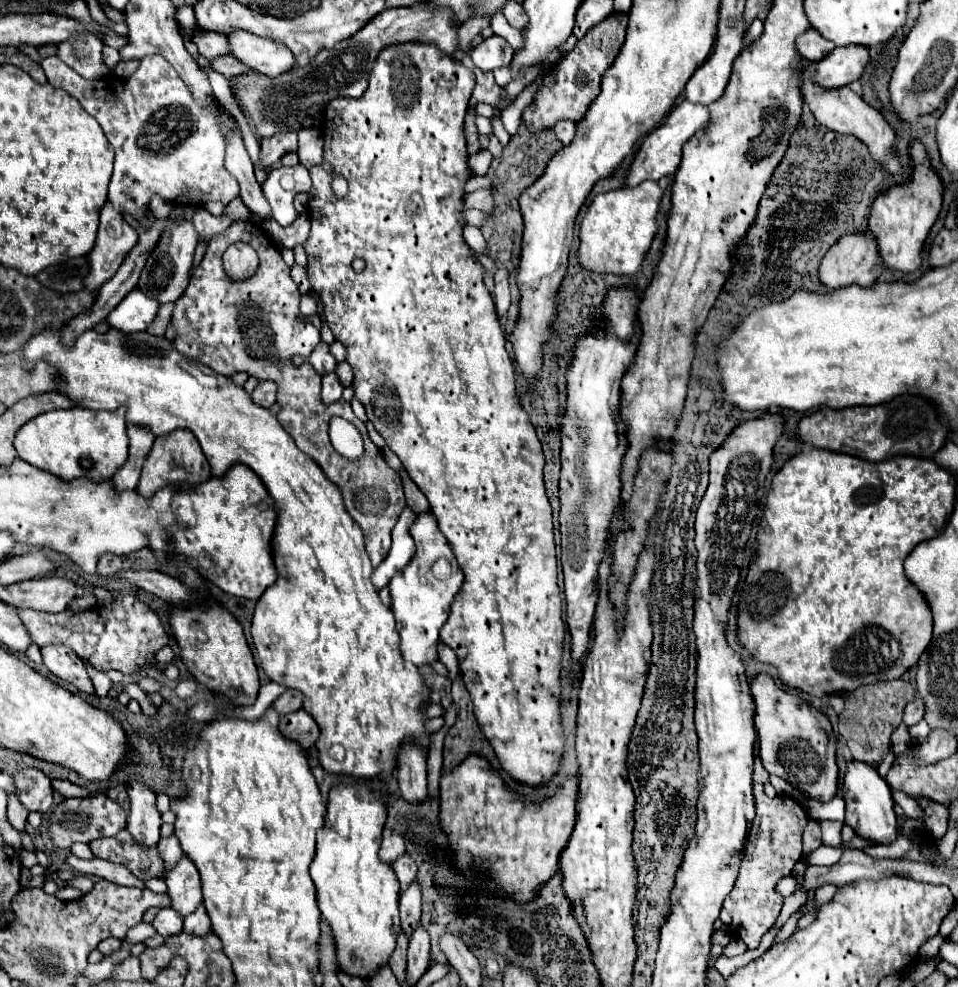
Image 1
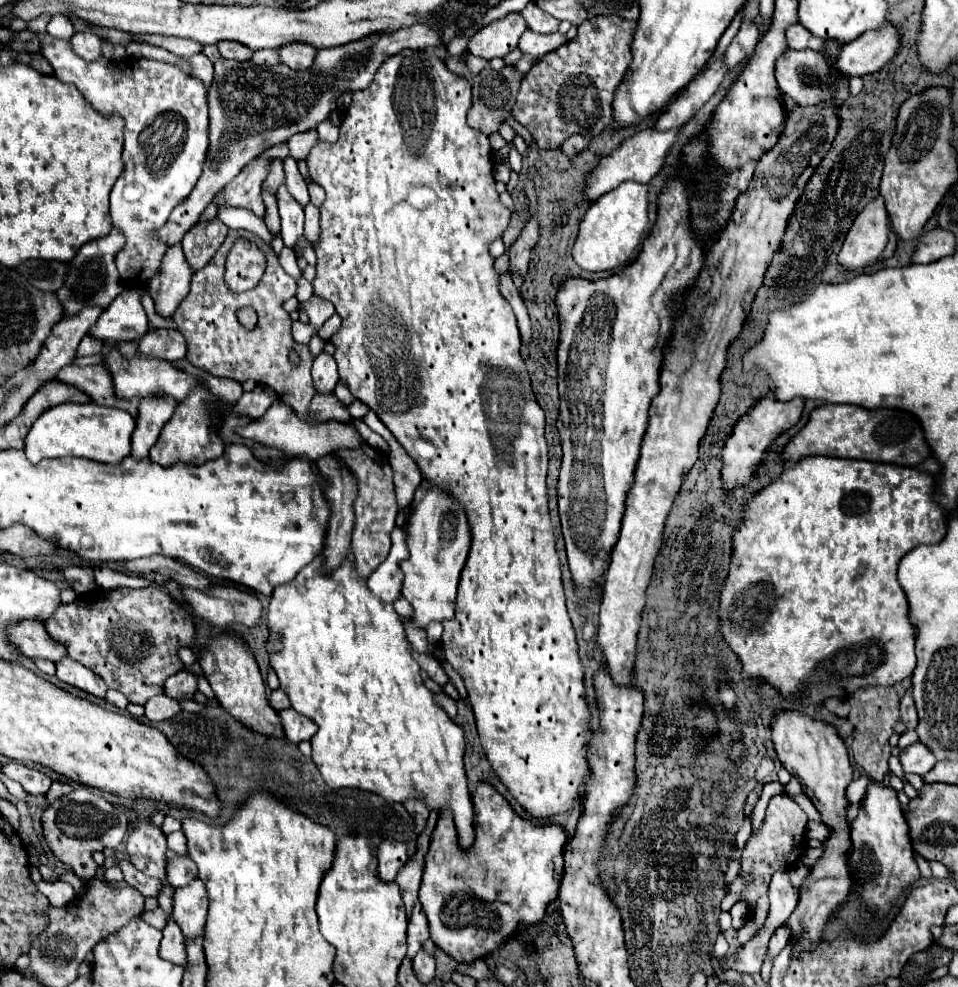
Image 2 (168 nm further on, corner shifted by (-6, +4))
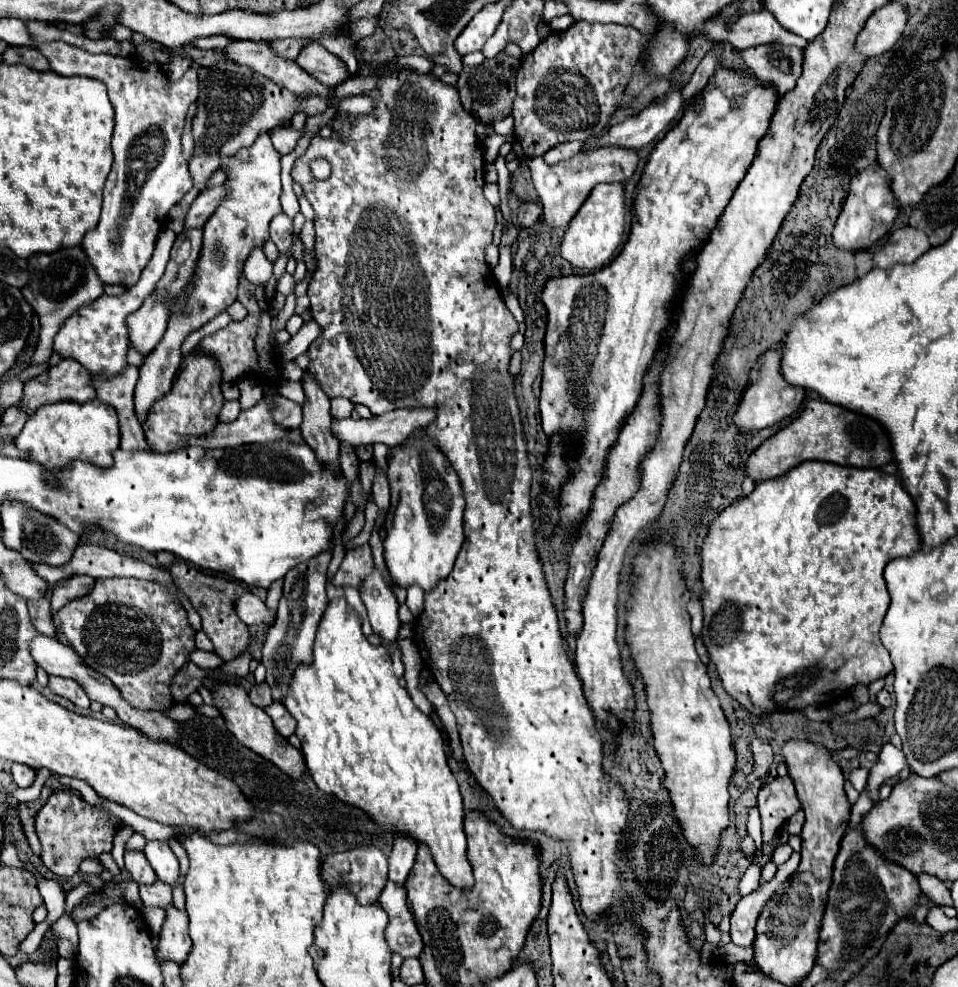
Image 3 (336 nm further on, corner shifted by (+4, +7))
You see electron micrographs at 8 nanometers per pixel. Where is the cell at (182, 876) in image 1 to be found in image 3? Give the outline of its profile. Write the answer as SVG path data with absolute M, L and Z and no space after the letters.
M170 906L166 910L166 922L160 930L160 944L156 960L164 962L176 962L182 964L192 948L192 940L188 936L188 914L176 910Z

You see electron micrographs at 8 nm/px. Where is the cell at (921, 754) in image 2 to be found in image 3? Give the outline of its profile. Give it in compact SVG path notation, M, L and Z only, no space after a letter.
M884 744L882 752L878 754L878 762L870 768L870 776L868 776L868 782L866 782L866 788L864 788L870 796L870 800L878 802L880 786L888 778L894 778L896 774L900 774L904 768L908 768L904 754L896 746Z

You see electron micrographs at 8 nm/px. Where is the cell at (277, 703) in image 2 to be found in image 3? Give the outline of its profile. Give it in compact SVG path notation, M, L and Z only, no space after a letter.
M262 682L262 684L254 684L254 686L252 686L252 690L250 690L248 694L250 694L252 704L254 704L254 706L258 706L258 708L266 708L266 706L270 706L270 704L272 704L270 686L268 686L266 682Z

